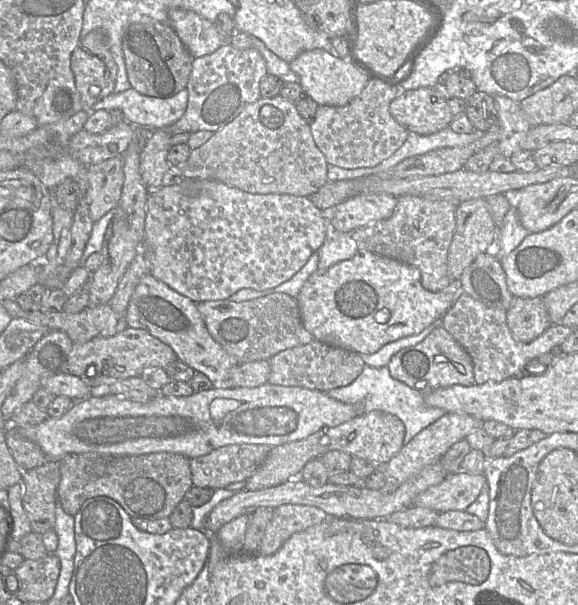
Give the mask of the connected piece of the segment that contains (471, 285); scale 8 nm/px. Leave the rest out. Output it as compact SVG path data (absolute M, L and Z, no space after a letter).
M490 252L479 254L458 280L461 290L487 307L508 310L513 301L500 261Z

